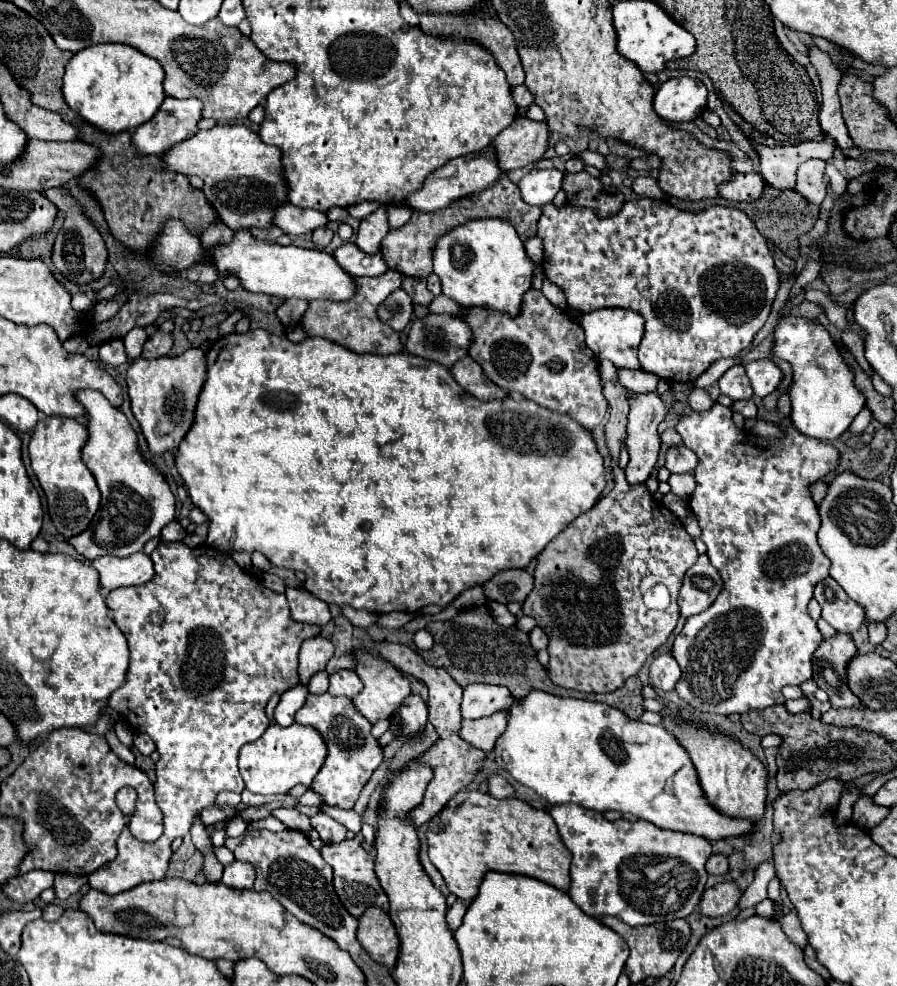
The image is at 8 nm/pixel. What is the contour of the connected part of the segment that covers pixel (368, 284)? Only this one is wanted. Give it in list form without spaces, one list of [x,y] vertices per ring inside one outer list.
[[[386,271],[378,277],[354,277],[356,279],[356,295],[344,303],[336,301],[312,301],[308,305],[308,311],[302,317],[302,325],[306,327],[308,335],[320,335],[326,339],[332,339],[344,347],[348,347],[354,353],[378,353],[378,355],[390,355],[402,351],[400,337],[392,327],[382,323],[376,315],[378,305],[396,289],[402,285],[402,275],[394,271]]]

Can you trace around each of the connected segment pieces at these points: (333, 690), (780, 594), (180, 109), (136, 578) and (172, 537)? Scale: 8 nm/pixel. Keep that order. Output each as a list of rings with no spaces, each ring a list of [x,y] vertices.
[[[342,669],[334,675],[330,675],[330,687],[328,687],[328,693],[330,695],[342,695],[342,697],[356,697],[358,693],[362,691],[362,681],[360,677],[354,673],[354,671],[348,671],[348,669]]]
[[[714,403],[714,407],[710,411],[704,411],[704,413],[696,413],[692,411],[690,415],[684,415],[680,417],[680,423],[676,427],[676,431],[682,435],[684,439],[684,445],[688,449],[692,449],[698,459],[700,459],[700,467],[696,467],[694,471],[694,477],[696,477],[696,491],[692,493],[690,497],[690,509],[692,513],[696,515],[698,523],[700,523],[700,529],[702,529],[702,541],[706,543],[708,547],[708,557],[710,557],[710,563],[718,569],[722,581],[724,581],[724,587],[720,591],[720,595],[716,597],[716,601],[702,613],[698,613],[696,617],[690,617],[682,629],[682,633],[676,635],[674,639],[674,645],[672,645],[672,655],[674,659],[678,661],[680,669],[682,669],[682,677],[680,681],[676,683],[676,693],[688,703],[692,705],[694,709],[702,711],[702,713],[720,713],[720,715],[730,715],[730,713],[744,713],[744,711],[750,711],[750,709],[764,709],[764,707],[770,707],[770,705],[780,705],[784,703],[784,697],[780,693],[780,689],[784,685],[800,685],[804,683],[806,679],[812,677],[812,659],[814,659],[814,651],[820,647],[820,643],[824,641],[824,637],[820,635],[818,627],[816,627],[816,621],[810,619],[808,611],[806,611],[806,605],[810,603],[810,599],[814,597],[814,587],[816,583],[820,583],[822,579],[828,577],[828,559],[824,557],[824,553],[820,551],[818,543],[816,543],[816,533],[820,529],[820,515],[816,511],[816,503],[812,501],[810,493],[808,493],[808,485],[818,481],[820,477],[824,477],[830,469],[834,469],[838,465],[838,451],[832,447],[832,445],[826,445],[818,439],[812,439],[812,437],[804,437],[800,435],[794,427],[788,427],[786,429],[786,437],[784,439],[778,439],[778,441],[768,441],[768,439],[748,439],[746,433],[738,431],[732,423],[732,411],[730,407],[724,407],[724,405],[718,405]]]
[[[166,97],[162,107],[158,109],[158,113],[148,123],[144,123],[136,129],[136,133],[132,135],[132,145],[138,151],[138,155],[142,155],[142,157],[146,157],[146,155],[162,157],[174,145],[194,137],[198,133],[198,121],[200,119],[202,119],[202,103],[198,99],[178,101],[178,99]]]
[[[136,553],[130,557],[104,555],[92,563],[100,575],[100,585],[108,591],[128,585],[144,585],[154,577],[154,563],[146,553]]]
[[[168,523],[168,527],[164,527],[164,531],[160,533],[160,541],[182,541],[186,535],[186,531],[176,523]]]

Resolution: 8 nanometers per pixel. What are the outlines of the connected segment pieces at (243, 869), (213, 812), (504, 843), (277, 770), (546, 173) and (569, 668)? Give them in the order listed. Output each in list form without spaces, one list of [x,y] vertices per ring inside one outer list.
[[[234,861],[232,865],[224,867],[224,875],[222,875],[222,883],[226,887],[232,887],[232,889],[252,889],[252,883],[254,883],[254,871],[252,867],[248,867],[248,863],[240,863],[240,861]]]
[[[212,805],[210,809],[204,809],[204,811],[200,813],[200,819],[202,819],[204,825],[212,825],[212,823],[218,823],[218,821],[222,821],[222,819],[226,819],[226,817],[230,817],[230,815],[234,815],[234,813],[236,813],[234,809],[218,811],[218,807]]]
[[[460,791],[456,793],[444,811],[440,811],[436,817],[428,821],[426,829],[428,839],[428,857],[432,865],[440,871],[440,875],[446,881],[446,887],[450,893],[464,901],[472,901],[478,893],[478,885],[486,871],[504,871],[504,873],[520,873],[528,875],[540,881],[546,881],[554,885],[556,889],[568,891],[570,883],[570,861],[572,855],[564,847],[554,819],[542,811],[534,809],[532,805],[520,801],[520,799],[492,799],[488,793],[482,791]]]
[[[274,723],[260,739],[246,743],[242,747],[238,767],[248,791],[258,795],[280,795],[280,793],[288,793],[298,783],[310,787],[324,759],[326,759],[324,739],[320,739],[314,727],[306,727],[298,723],[290,727],[280,727]]]
[[[534,169],[522,177],[518,187],[522,191],[524,203],[534,207],[544,207],[552,203],[556,193],[562,189],[560,183],[562,183],[562,173],[558,169],[542,169],[542,171]]]
[[[604,383],[604,395],[610,403],[610,419],[604,425],[606,447],[612,457],[612,491],[602,497],[590,511],[574,519],[562,533],[558,533],[546,549],[538,555],[534,571],[534,591],[522,603],[522,611],[536,619],[550,635],[548,673],[550,679],[568,689],[584,693],[610,693],[624,685],[632,675],[638,675],[644,661],[658,651],[676,627],[680,617],[676,597],[684,573],[696,563],[698,551],[692,537],[684,531],[682,521],[674,517],[662,503],[646,491],[646,485],[632,489],[622,469],[618,467],[618,447],[626,441],[626,419],[630,405],[622,395],[622,385]]]

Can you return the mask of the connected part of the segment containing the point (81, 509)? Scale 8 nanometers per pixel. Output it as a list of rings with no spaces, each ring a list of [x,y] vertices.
[[[42,417],[28,445],[32,471],[36,473],[36,479],[46,495],[48,513],[52,509],[52,523],[64,537],[82,533],[100,505],[100,491],[96,487],[96,481],[80,459],[82,445],[84,425],[70,417]]]

